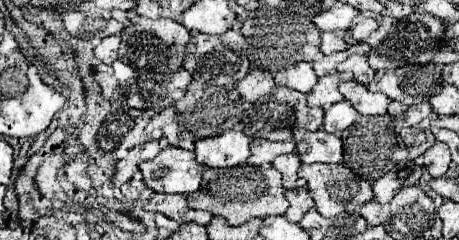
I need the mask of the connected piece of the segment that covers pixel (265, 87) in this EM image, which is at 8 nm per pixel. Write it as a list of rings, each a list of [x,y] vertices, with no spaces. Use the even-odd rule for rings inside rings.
[[[252,68],[248,76],[236,84],[236,90],[242,94],[242,98],[250,102],[256,102],[260,96],[268,96],[274,92],[274,88],[278,88],[278,84],[274,84],[272,74],[260,68]]]

